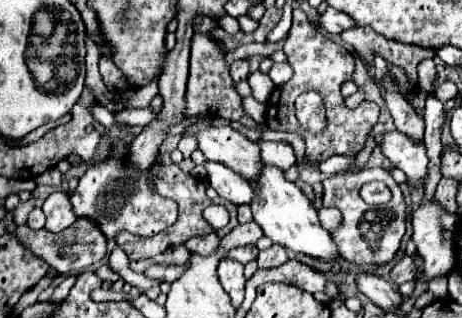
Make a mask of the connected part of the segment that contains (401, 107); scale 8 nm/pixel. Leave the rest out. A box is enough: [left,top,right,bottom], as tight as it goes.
[383,79,423,143]

